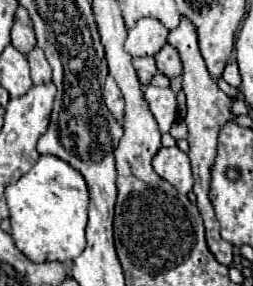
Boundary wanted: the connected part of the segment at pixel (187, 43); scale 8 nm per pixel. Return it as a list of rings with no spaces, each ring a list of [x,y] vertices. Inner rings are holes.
[[[180,18],[180,26],[176,30],[170,30],[168,44],[172,44],[178,50],[180,58],[182,58],[182,64],[184,64],[182,92],[186,94],[186,106],[188,106],[188,114],[184,118],[186,124],[188,124],[188,144],[190,144],[188,156],[190,156],[192,172],[194,172],[194,180],[196,180],[194,194],[198,198],[198,210],[200,210],[202,220],[204,220],[204,226],[206,226],[206,242],[208,242],[210,252],[216,256],[216,260],[220,264],[224,264],[224,266],[230,266],[232,264],[232,246],[228,242],[224,242],[224,238],[220,236],[220,224],[216,222],[216,214],[214,214],[214,208],[212,208],[210,198],[208,198],[210,170],[212,170],[212,164],[214,164],[214,158],[216,158],[218,132],[220,132],[220,128],[228,120],[232,120],[232,114],[230,114],[230,98],[210,78],[210,74],[206,70],[206,64],[204,64],[204,58],[202,58],[200,48],[198,48],[196,28],[192,26],[192,22],[188,22],[188,18]]]

